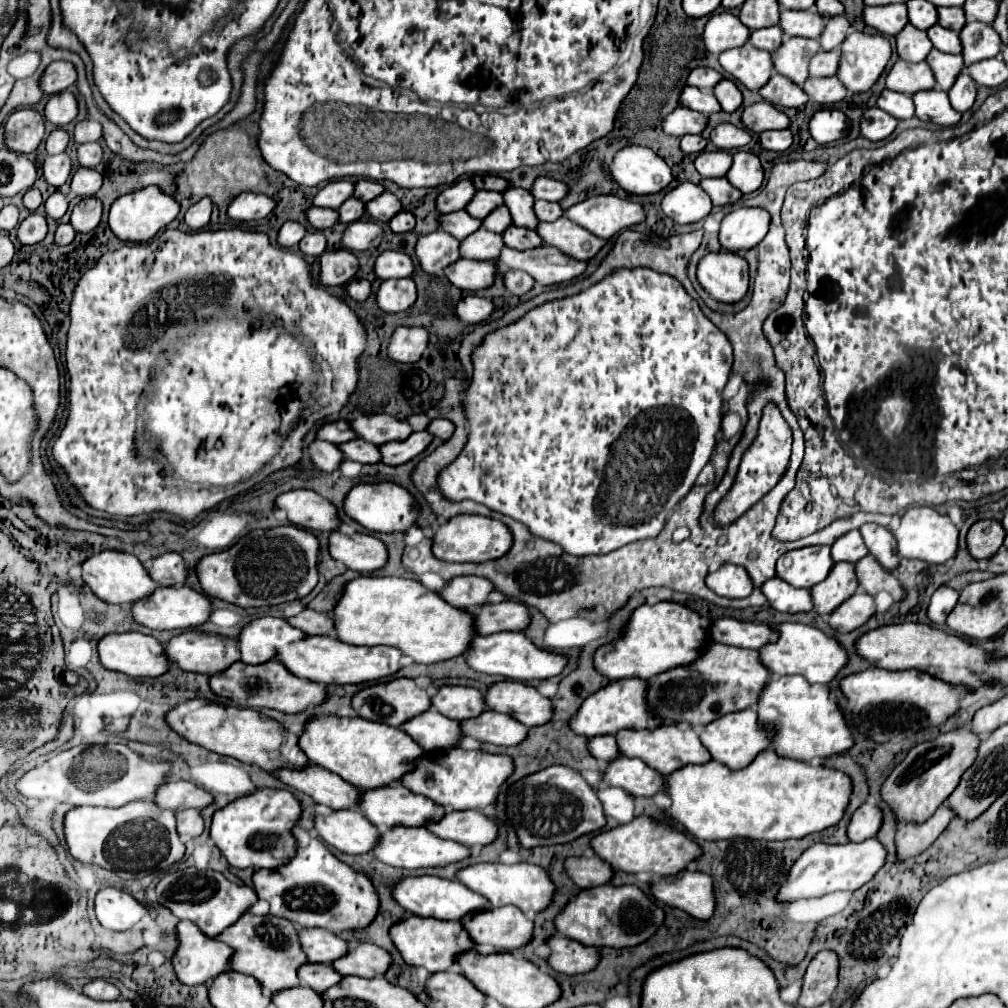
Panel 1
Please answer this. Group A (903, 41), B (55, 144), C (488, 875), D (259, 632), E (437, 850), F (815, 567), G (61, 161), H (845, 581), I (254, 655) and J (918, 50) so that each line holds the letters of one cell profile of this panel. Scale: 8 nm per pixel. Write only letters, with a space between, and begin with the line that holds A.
A J
B
C
D I
E
F
G
H

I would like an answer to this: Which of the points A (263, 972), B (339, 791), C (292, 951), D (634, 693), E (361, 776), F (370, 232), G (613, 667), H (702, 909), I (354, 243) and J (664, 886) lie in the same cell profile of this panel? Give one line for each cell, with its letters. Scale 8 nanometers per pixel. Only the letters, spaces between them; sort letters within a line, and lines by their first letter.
A C
B
D
E
F I
G
H J

